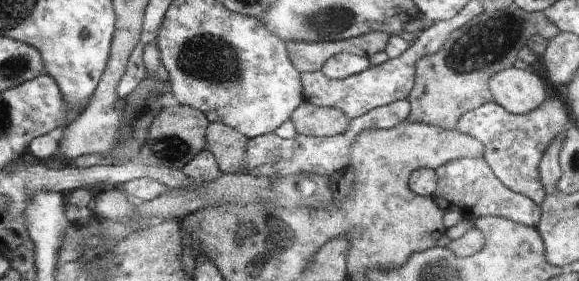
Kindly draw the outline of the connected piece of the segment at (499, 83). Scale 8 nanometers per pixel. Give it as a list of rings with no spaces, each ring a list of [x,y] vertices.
[[[512,66],[492,74],[488,82],[492,101],[508,112],[523,115],[536,110],[549,98],[544,82],[530,68]]]

